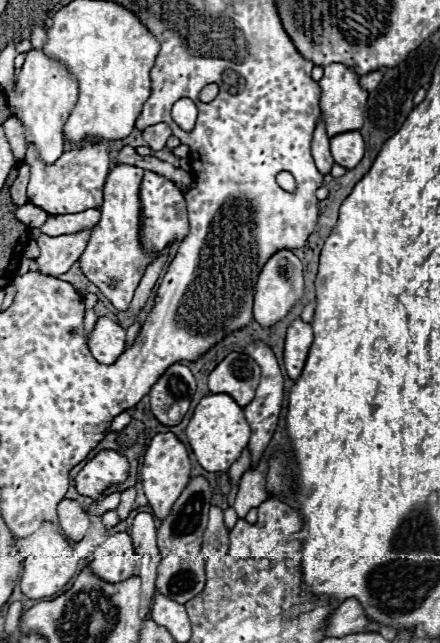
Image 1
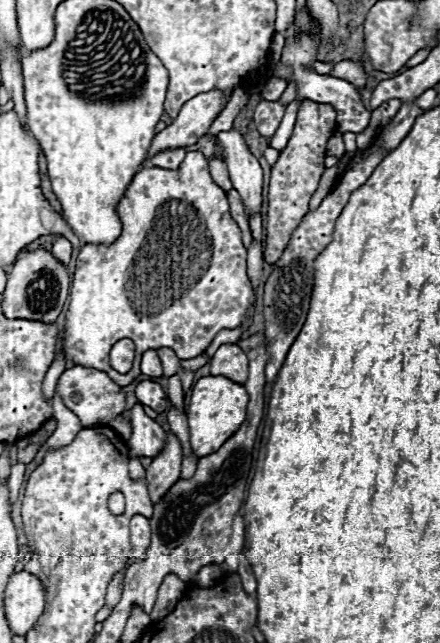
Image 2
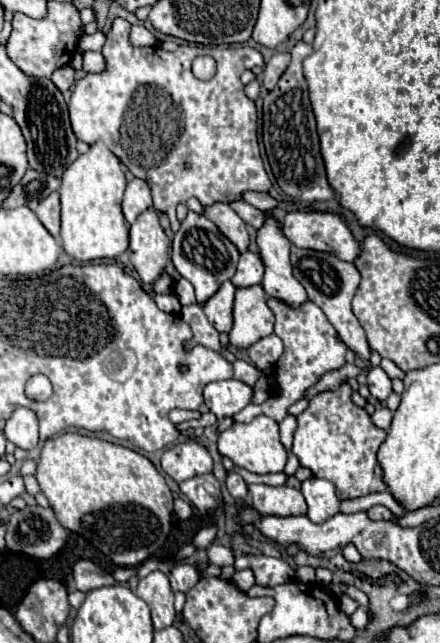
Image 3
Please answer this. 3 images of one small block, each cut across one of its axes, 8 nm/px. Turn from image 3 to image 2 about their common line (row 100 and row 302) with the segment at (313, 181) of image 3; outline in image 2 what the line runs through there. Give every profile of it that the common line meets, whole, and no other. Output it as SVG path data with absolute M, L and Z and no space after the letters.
M376 136L374 144L366 152L368 154L360 162L352 164L336 180L334 188L322 200L322 204L316 210L310 210L302 218L302 222L298 224L298 228L292 232L290 244L282 252L280 260L272 266L272 272L270 272L268 280L266 280L266 286L264 286L264 320L266 320L266 344L268 344L268 354L270 354L270 360L266 364L266 380L268 382L274 382L280 366L284 364L284 358L286 358L292 342L296 340L296 336L300 334L300 330L302 330L302 326L306 322L308 308L310 308L312 286L314 286L314 260L332 242L336 218L340 216L342 208L346 206L350 194L368 180L368 176L372 174L372 170L388 154L388 150L382 148L382 138L380 136Z

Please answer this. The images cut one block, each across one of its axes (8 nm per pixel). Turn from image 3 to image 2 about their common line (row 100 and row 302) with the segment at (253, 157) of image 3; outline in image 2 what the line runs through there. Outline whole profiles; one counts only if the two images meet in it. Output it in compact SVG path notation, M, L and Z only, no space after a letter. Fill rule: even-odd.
M204 136L198 143L185 148L188 154L180 168L142 168L134 176L128 192L118 204L118 214L122 220L120 238L110 246L86 244L80 250L70 288L66 322L62 330L62 352L70 366L84 366L108 372L118 386L128 386L136 376L140 376L140 358L146 350L172 348L180 360L200 356L220 330L242 326L254 298L256 309L253 322L240 339L264 332L264 285L259 285L254 294L246 272L246 248L242 244L242 232L230 216L226 192L212 180L208 172L208 162L202 154L202 148L203 153L208 154L206 157L214 156L217 152L215 140ZM122 338L130 338L136 344L134 366L128 374L118 374L108 364L110 348Z

